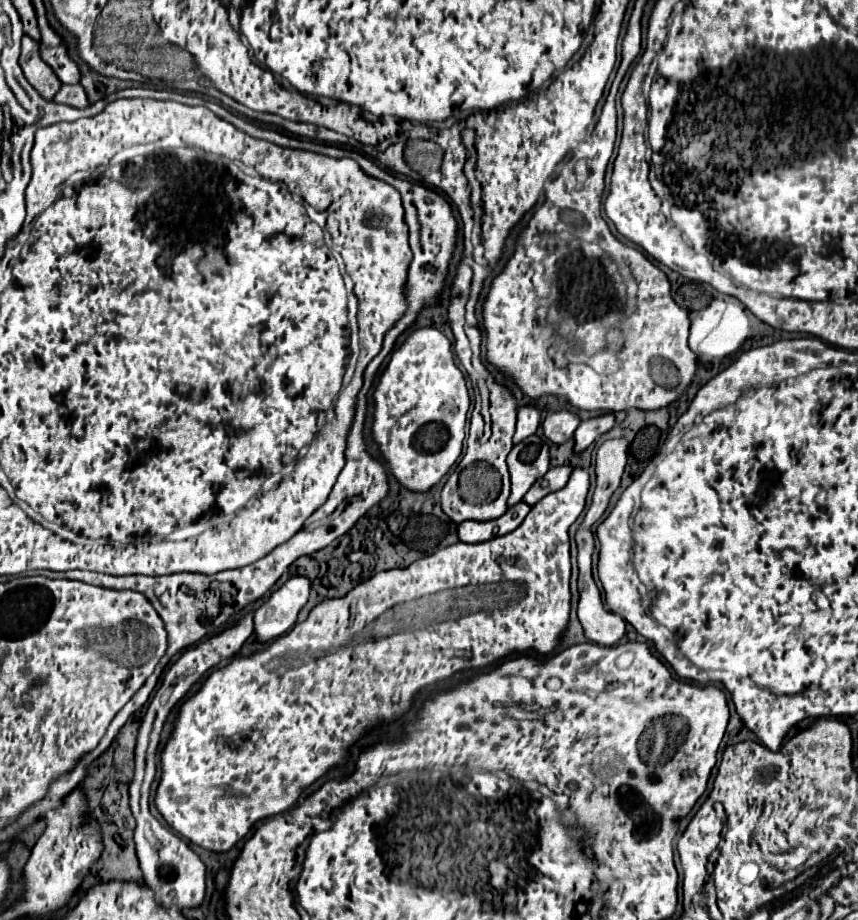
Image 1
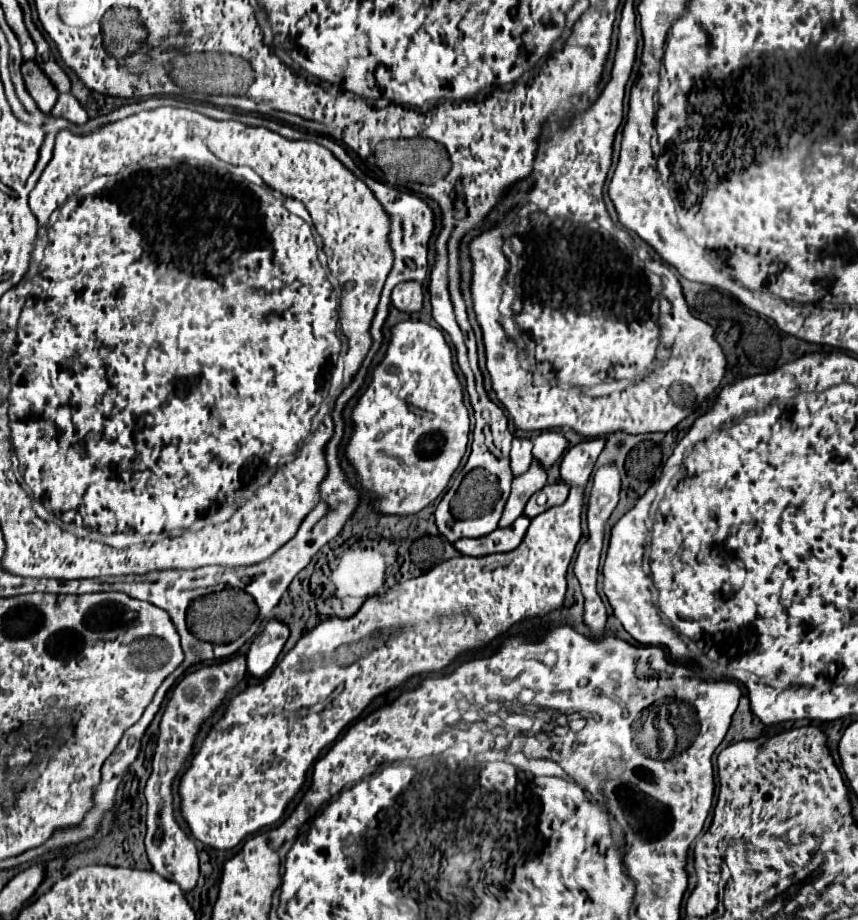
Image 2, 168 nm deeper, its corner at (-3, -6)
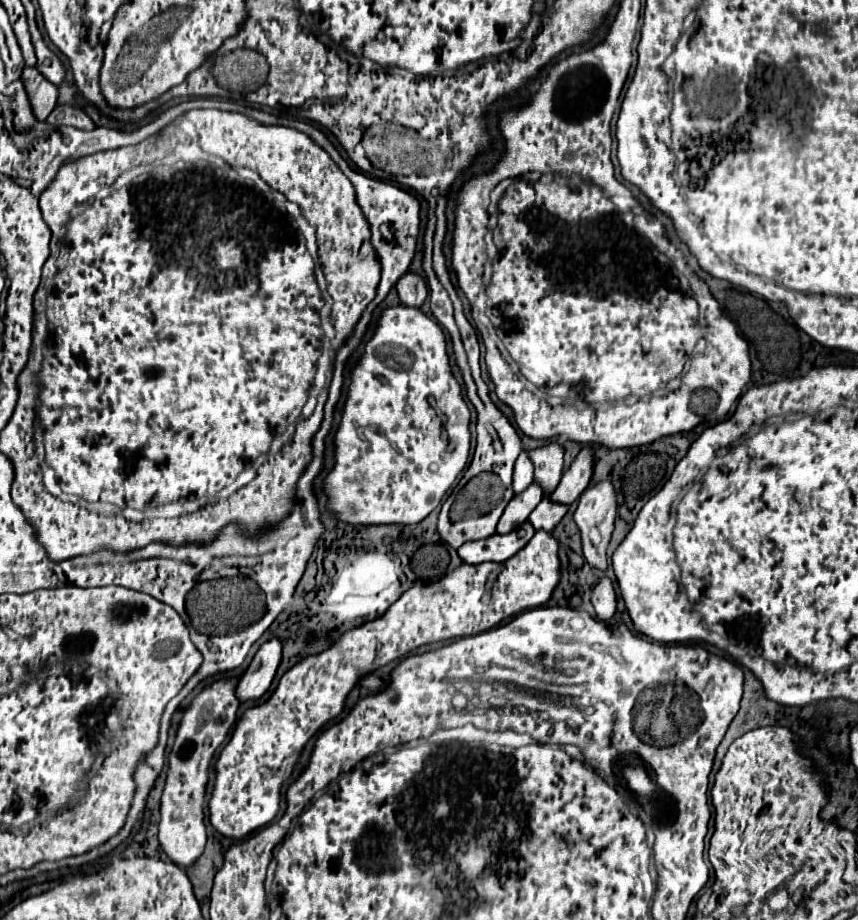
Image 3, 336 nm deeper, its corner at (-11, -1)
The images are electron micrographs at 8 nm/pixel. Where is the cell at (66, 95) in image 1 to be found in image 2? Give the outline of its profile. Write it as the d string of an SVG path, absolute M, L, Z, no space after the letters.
M59 94L57 104L51 110L51 116L65 118L73 124L85 124L87 122L87 112L81 108L77 98L73 94Z

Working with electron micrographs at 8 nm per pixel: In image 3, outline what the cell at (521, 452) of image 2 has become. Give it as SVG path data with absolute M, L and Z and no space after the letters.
M523 449L521 455L515 461L515 473L513 473L513 491L521 493L523 489L529 487L529 483L533 481L533 465L531 459L527 455L527 451Z

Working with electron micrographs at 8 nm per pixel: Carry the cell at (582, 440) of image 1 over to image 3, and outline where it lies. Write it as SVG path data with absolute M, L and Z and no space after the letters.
M583 447L579 451L579 455L573 459L571 467L563 473L561 483L551 493L551 499L571 505L589 487L591 477L593 477L593 469L595 469L595 449Z

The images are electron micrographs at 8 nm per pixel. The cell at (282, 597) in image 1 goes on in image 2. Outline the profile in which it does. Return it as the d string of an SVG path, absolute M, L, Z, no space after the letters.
M271 620L265 630L253 640L245 660L247 674L251 678L263 678L277 662L277 656L283 650L283 644L289 638L289 628L277 620Z

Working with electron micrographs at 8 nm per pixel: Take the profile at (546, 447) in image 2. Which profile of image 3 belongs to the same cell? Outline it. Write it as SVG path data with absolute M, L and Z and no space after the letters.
M547 443L529 451L529 457L535 465L535 481L543 487L543 491L553 491L563 473L563 445Z

